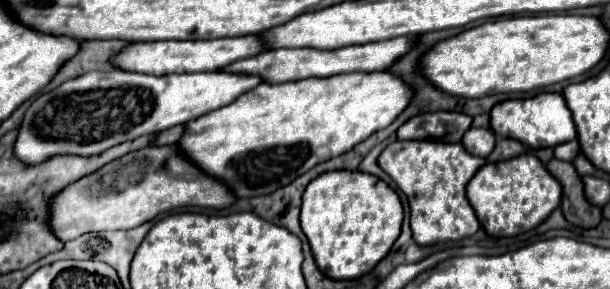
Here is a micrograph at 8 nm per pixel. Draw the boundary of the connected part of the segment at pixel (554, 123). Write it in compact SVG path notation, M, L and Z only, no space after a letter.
M544 92L534 98L520 98L520 100L504 100L496 104L490 112L490 128L498 136L510 136L514 140L522 140L532 150L538 148L554 148L558 144L570 142L576 138L576 126L572 114L558 92Z

